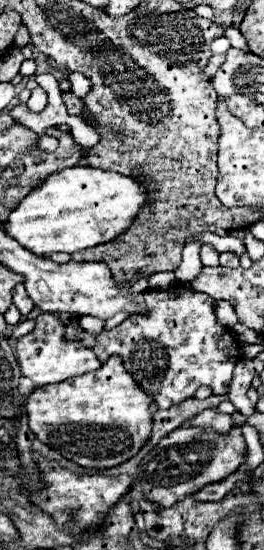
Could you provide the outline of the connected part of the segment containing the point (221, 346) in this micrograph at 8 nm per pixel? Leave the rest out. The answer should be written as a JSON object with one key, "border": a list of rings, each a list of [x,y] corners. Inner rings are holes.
{"border":[[[173,286],[167,292],[149,289],[144,300],[149,310],[147,316],[129,316],[117,328],[103,330],[101,334],[81,330],[79,318],[67,320],[67,340],[83,342],[101,362],[111,354],[121,356],[125,370],[133,374],[135,382],[153,398],[157,408],[171,408],[191,398],[199,386],[209,386],[217,396],[227,394],[233,366],[239,360],[239,344],[235,334],[217,322],[213,298]]]}

